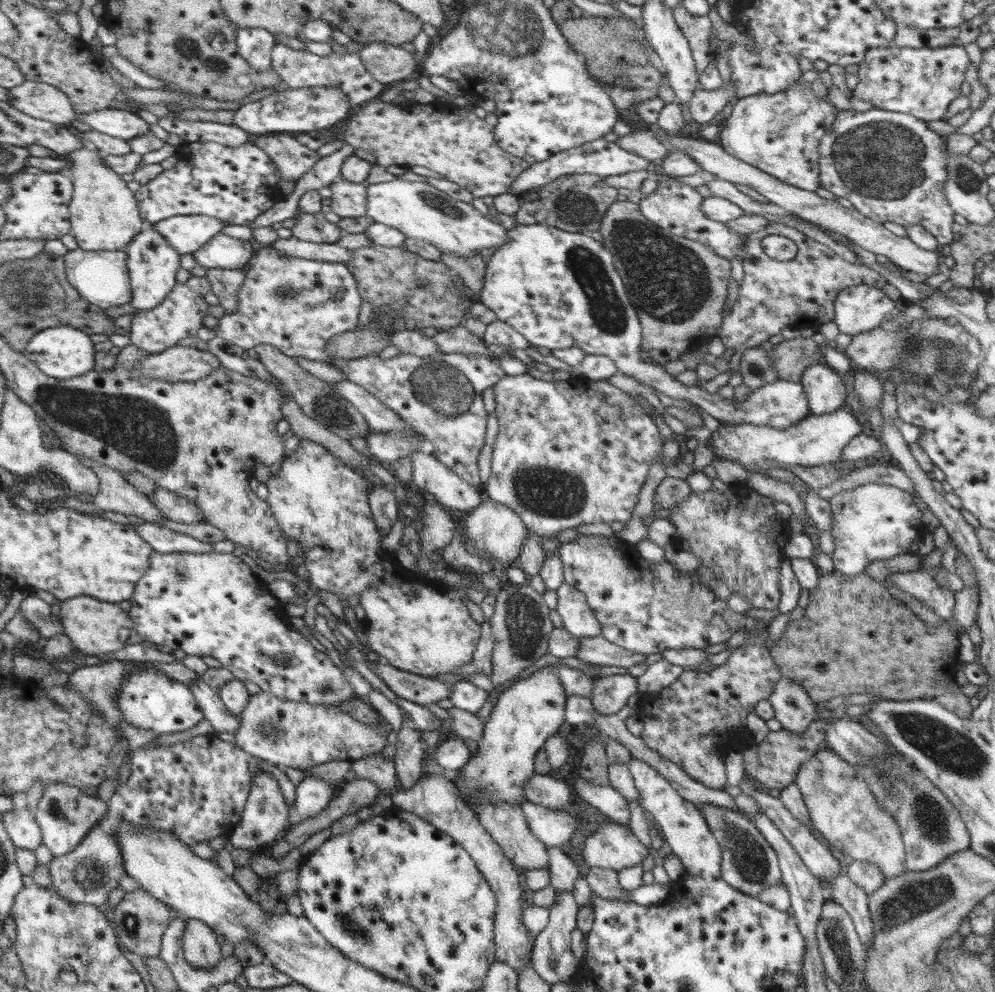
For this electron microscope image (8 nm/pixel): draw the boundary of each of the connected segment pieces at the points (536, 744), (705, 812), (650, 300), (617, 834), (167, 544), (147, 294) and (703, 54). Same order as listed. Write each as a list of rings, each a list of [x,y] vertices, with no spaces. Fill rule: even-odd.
[[[542,667],[529,678],[516,682],[497,696],[490,717],[485,721],[482,739],[478,741],[478,752],[472,754],[468,763],[458,771],[455,790],[457,796],[466,802],[472,811],[478,802],[508,802],[520,806],[526,801],[524,786],[532,779],[535,772],[536,753],[543,748],[548,737],[558,735],[559,727],[565,722],[566,696],[560,682],[551,672],[550,667]]]
[[[702,803],[697,808],[708,822],[708,828],[722,852],[721,875],[726,883],[748,896],[757,897],[764,888],[781,880],[776,852],[772,850],[772,846],[760,834],[760,830],[748,815],[742,815],[734,809],[716,806],[714,803]]]
[[[624,200],[624,202],[615,201],[608,208],[604,219],[602,220],[600,232],[604,238],[603,246],[606,248],[607,252],[612,254],[613,265],[618,271],[620,278],[622,278],[626,292],[628,293],[629,301],[639,317],[640,325],[642,327],[641,350],[648,352],[648,356],[650,356],[654,362],[657,362],[659,365],[665,365],[667,362],[672,362],[672,360],[680,358],[682,353],[692,351],[699,346],[706,344],[710,338],[717,336],[718,329],[720,329],[720,325],[722,323],[721,311],[726,305],[728,284],[730,284],[732,274],[730,261],[728,259],[714,253],[708,246],[705,246],[700,242],[666,234],[664,231],[662,231],[662,229],[656,227],[641,214],[639,204],[634,204],[628,200]]]
[[[609,820],[600,822],[586,838],[582,856],[588,866],[619,871],[641,864],[648,849],[627,825]]]
[[[152,523],[136,524],[135,531],[160,554],[172,554],[172,552],[192,552],[192,554],[208,554],[212,552],[212,543],[192,538],[172,529]]]
[[[149,224],[128,244],[127,250],[127,269],[129,274],[129,285],[132,290],[130,306],[134,308],[131,316],[138,315],[145,311],[156,309],[169,292],[172,292],[176,284],[176,272],[181,266],[180,255],[178,255],[164,241]]]
[[[682,3],[674,6],[671,10],[674,22],[676,22],[680,32],[686,36],[686,40],[689,42],[696,70],[700,74],[708,66],[709,58],[713,55],[710,50],[710,38],[712,35],[710,18],[708,18],[708,15],[696,16],[690,14],[682,6]]]

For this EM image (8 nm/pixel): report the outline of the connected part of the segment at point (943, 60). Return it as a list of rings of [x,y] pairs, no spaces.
[[[892,46],[871,48],[858,66],[858,84],[853,96],[870,102],[874,108],[888,112],[904,112],[918,120],[943,120],[948,117],[948,107],[954,98],[961,96],[960,86],[964,82],[970,59],[962,46]]]

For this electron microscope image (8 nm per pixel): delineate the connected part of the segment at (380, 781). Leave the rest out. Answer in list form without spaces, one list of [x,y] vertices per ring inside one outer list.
[[[381,752],[351,761],[351,766],[357,778],[372,782],[382,792],[386,792],[386,795],[393,793],[398,785],[394,760],[383,757]]]

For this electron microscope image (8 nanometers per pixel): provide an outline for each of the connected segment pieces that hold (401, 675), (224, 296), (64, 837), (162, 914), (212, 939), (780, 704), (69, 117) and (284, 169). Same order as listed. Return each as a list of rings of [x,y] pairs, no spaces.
[[[365,662],[365,666],[369,667],[373,674],[376,674],[384,684],[388,685],[390,691],[410,702],[425,706],[426,704],[436,704],[439,700],[449,696],[449,686],[451,685],[397,670],[386,663]]]
[[[246,267],[241,269],[208,269],[206,277],[212,292],[218,297],[220,305],[226,314],[238,311],[238,290],[244,282]]]
[[[51,784],[44,789],[35,815],[36,824],[42,832],[42,844],[54,857],[72,852],[86,833],[106,814],[107,808],[106,800],[87,796],[70,784]]]
[[[144,889],[127,892],[122,901],[114,907],[114,933],[130,952],[144,957],[160,956],[161,938],[168,929],[171,920],[178,916],[174,909],[160,902]]]
[[[186,919],[186,922],[186,931],[180,940],[186,962],[202,970],[214,968],[223,958],[217,934],[201,920]]]
[[[781,677],[767,699],[774,710],[774,719],[783,731],[800,736],[817,719],[817,710],[806,692],[792,680]]]
[[[25,80],[22,84],[9,88],[6,101],[18,112],[48,120],[52,124],[66,126],[77,118],[68,96],[43,82]]]
[[[271,133],[264,136],[250,134],[249,142],[268,153],[284,181],[297,182],[320,159],[316,150],[302,146],[294,138],[294,134],[290,133]]]

